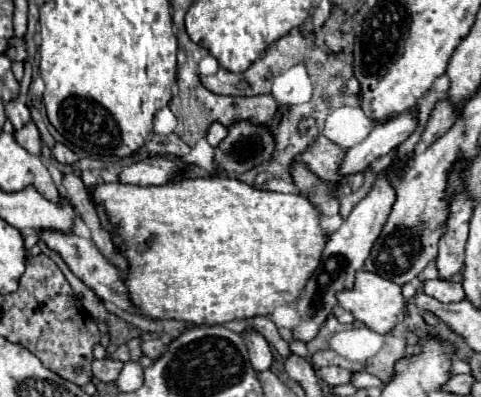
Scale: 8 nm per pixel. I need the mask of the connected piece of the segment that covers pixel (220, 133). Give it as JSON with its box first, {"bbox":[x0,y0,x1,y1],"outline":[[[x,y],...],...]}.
{"bbox":[207,123,225,147],"outline":[[[211,123],[211,127],[207,129],[207,141],[209,141],[209,145],[213,145],[213,147],[217,147],[217,143],[221,143],[221,139],[225,139],[225,127],[221,125],[221,123]]]}

